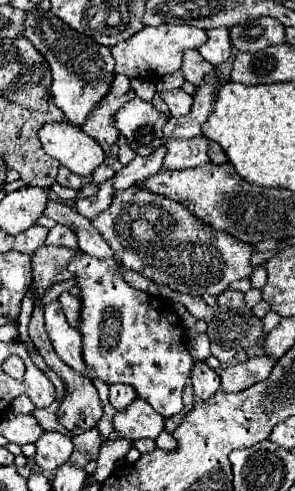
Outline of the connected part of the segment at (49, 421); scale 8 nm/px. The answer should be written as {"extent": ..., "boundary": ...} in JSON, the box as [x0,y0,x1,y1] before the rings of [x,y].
{"extent":[32,399,75,438],"boundary":[[[60,399],[54,401],[54,403],[52,403],[50,407],[46,407],[46,409],[36,409],[32,415],[38,419],[38,423],[40,423],[46,431],[60,431],[60,433],[64,433],[73,438],[75,435],[60,425],[58,419],[56,419],[58,407],[60,407]]]}

